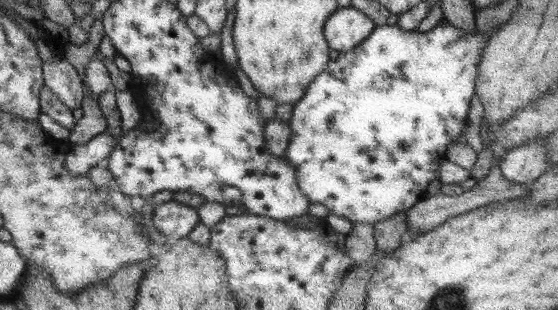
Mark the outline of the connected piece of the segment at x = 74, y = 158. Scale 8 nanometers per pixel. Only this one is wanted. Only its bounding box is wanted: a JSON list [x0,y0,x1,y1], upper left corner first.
[65,132,114,175]

